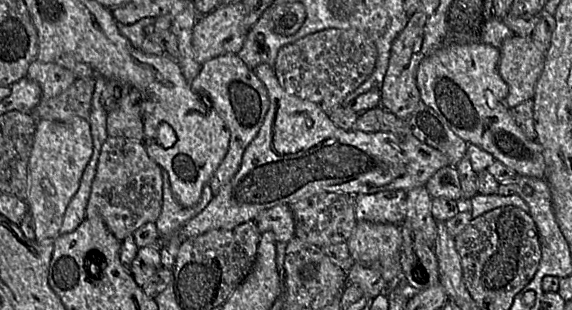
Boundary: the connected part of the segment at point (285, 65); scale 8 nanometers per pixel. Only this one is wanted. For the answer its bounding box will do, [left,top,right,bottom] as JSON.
[272,28,376,115]

